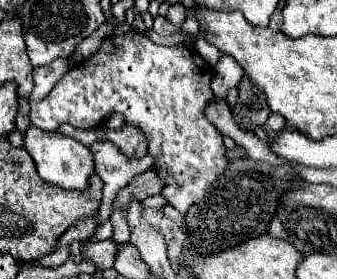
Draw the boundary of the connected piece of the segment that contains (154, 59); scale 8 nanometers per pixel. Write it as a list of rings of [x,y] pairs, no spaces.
[[[130,30],[126,32],[126,36],[118,36],[118,42],[116,42],[116,36],[104,40],[102,48],[94,56],[70,68],[58,80],[54,90],[44,98],[44,102],[42,100],[30,102],[30,108],[32,108],[30,120],[32,120],[32,126],[42,130],[56,130],[64,122],[82,130],[92,130],[106,116],[120,112],[126,122],[132,122],[142,132],[146,132],[148,148],[150,148],[150,154],[154,156],[154,168],[166,182],[162,196],[168,198],[170,206],[174,206],[178,212],[184,214],[192,204],[204,198],[204,192],[220,178],[220,174],[224,174],[224,168],[228,166],[224,158],[226,146],[222,142],[222,134],[204,118],[204,108],[214,98],[210,80],[212,80],[212,68],[192,48],[158,46],[146,34]]]

